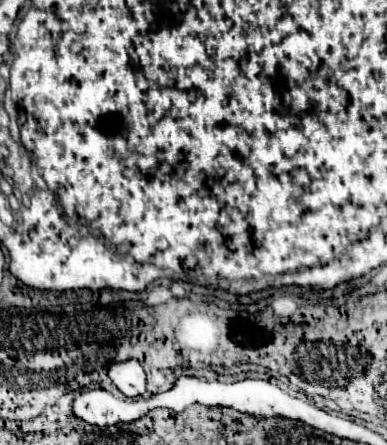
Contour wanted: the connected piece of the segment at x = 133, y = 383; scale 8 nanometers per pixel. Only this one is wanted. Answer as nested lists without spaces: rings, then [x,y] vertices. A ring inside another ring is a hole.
[[[127,359],[121,363],[113,363],[107,369],[109,379],[113,385],[127,397],[137,397],[145,393],[145,373],[135,359]]]

